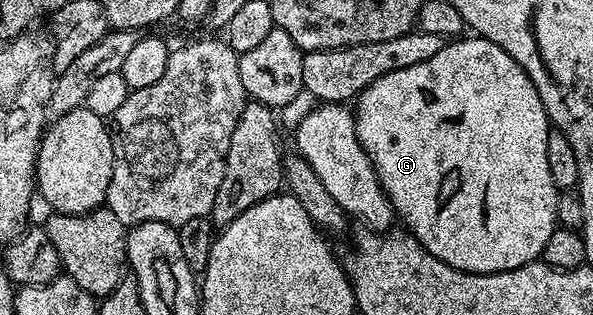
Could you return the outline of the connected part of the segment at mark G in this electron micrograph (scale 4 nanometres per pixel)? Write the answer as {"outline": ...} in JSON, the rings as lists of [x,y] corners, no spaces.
{"outline":[[[459,37],[448,42],[441,53],[433,53],[433,57],[429,57],[429,61],[421,61],[421,65],[409,65],[409,69],[397,69],[393,73],[385,73],[385,77],[377,77],[377,81],[370,83],[354,100],[353,114],[357,137],[365,153],[371,158],[371,164],[375,166],[379,183],[387,194],[387,200],[390,201],[398,222],[403,222],[402,226],[414,235],[417,242],[433,257],[445,261],[445,265],[469,275],[492,275],[512,271],[526,263],[534,263],[542,256],[545,245],[549,237],[553,237],[559,222],[557,201],[560,188],[555,186],[553,173],[549,173],[547,146],[552,128],[533,81],[525,73],[525,69],[521,69],[521,65],[517,65],[517,61],[493,41],[478,37],[467,38]]]}

